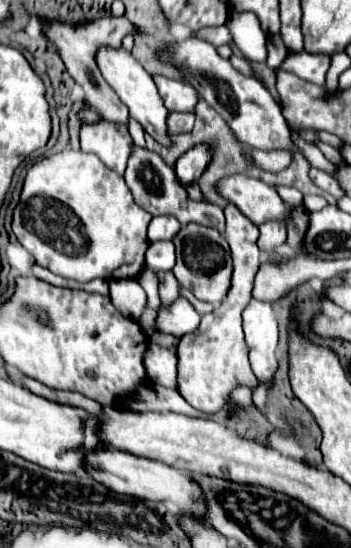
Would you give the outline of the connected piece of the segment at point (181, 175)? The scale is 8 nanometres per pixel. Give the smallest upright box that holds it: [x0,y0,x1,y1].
[175,145,209,187]

